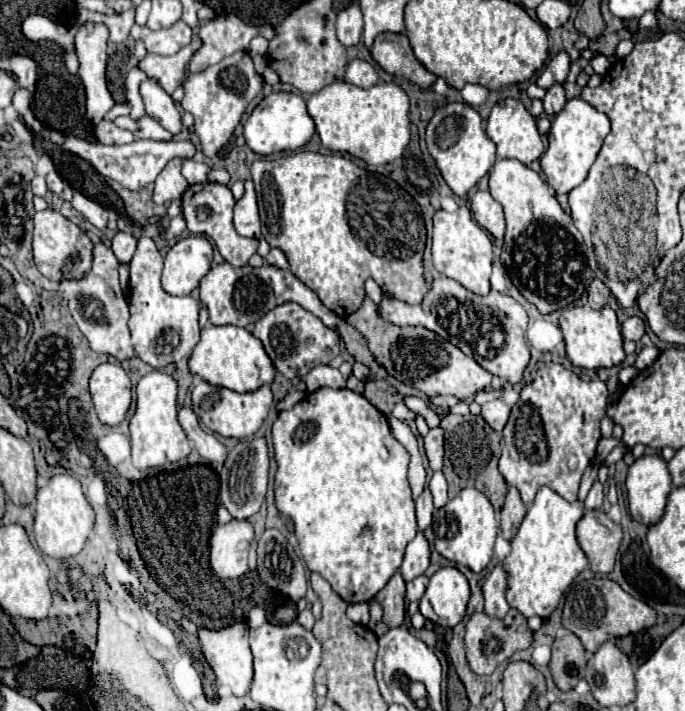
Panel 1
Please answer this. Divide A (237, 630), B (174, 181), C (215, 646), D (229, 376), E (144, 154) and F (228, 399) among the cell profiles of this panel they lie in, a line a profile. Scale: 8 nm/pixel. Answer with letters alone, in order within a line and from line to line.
A C
B
D
E
F

